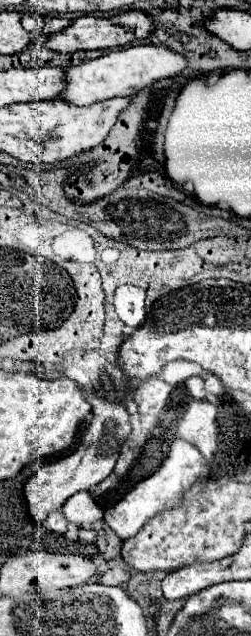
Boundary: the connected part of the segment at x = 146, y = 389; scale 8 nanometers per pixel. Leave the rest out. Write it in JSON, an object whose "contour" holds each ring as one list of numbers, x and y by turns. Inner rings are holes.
{"contour":[[147,379,141,387,137,387,133,399,139,407,141,415,159,415,161,409,165,407,169,395,171,395,171,385,167,385,161,379]]}

